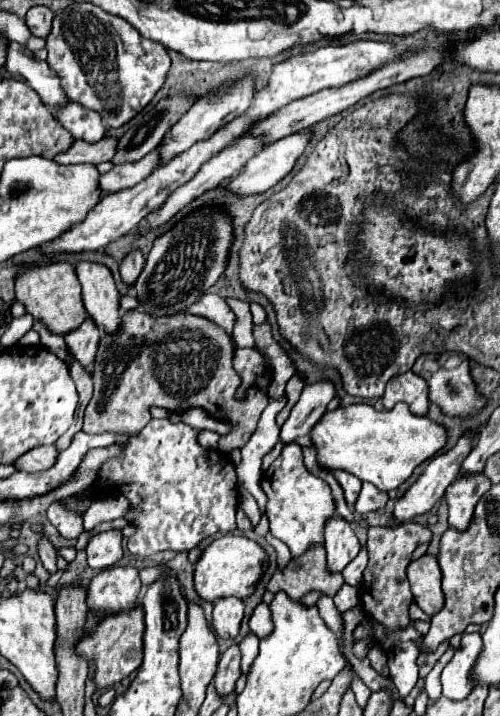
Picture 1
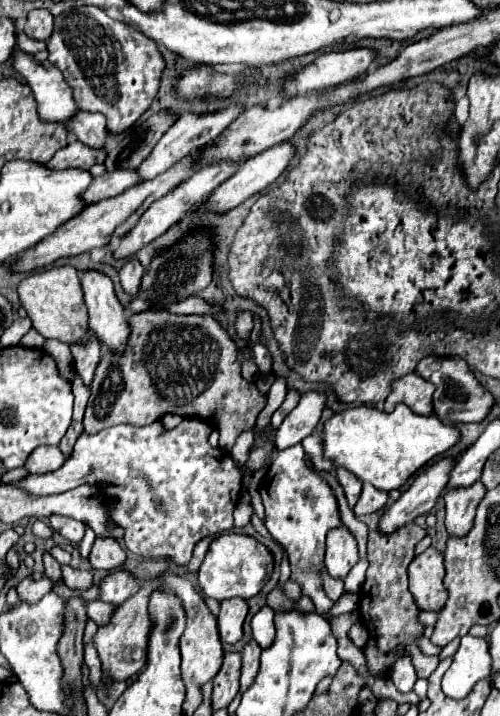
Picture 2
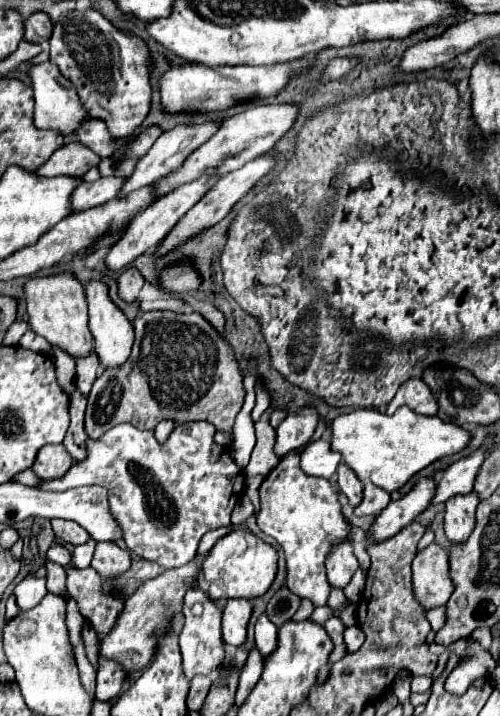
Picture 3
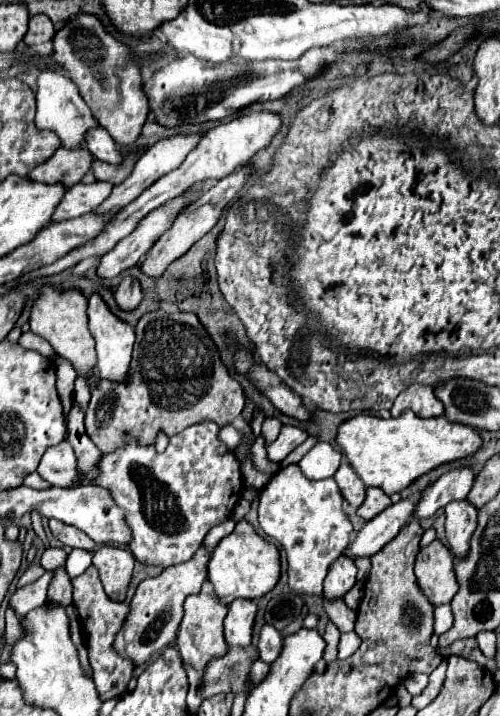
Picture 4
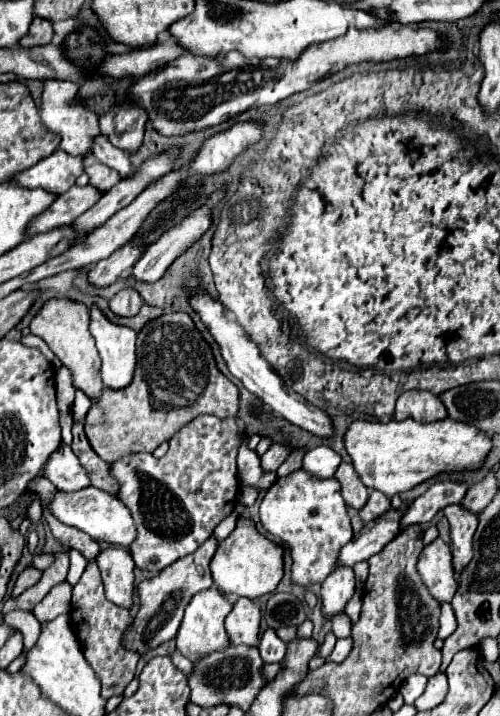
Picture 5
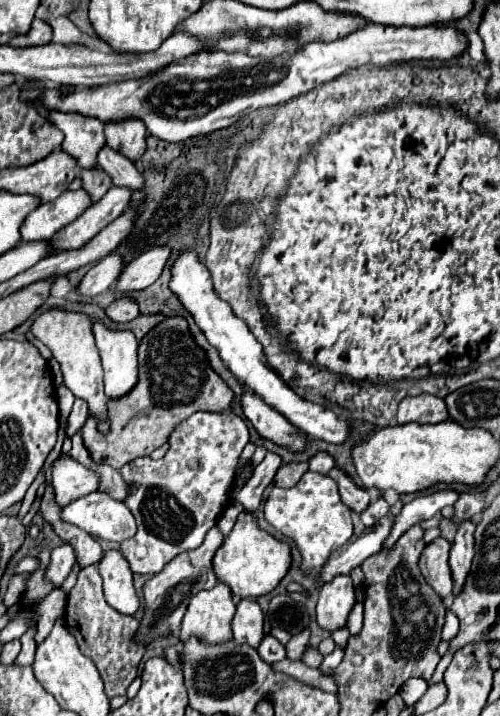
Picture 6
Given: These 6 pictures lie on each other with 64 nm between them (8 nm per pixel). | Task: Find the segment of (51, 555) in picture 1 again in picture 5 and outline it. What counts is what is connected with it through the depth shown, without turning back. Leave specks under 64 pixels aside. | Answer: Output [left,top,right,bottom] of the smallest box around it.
[34,582,72,624]

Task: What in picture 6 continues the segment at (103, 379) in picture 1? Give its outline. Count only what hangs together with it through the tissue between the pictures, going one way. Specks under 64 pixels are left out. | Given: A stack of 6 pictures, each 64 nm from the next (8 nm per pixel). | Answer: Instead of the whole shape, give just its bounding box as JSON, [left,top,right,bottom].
[82,318,234,470]

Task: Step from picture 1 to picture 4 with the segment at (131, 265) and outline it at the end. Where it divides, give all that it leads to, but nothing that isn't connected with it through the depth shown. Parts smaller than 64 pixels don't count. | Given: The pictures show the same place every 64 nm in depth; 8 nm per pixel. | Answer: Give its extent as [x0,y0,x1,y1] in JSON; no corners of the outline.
[114,278,142,312]

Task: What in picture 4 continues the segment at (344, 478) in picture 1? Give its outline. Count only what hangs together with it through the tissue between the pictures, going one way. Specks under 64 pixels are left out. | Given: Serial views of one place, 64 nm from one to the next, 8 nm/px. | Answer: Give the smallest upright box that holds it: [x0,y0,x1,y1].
[334,458,366,508]

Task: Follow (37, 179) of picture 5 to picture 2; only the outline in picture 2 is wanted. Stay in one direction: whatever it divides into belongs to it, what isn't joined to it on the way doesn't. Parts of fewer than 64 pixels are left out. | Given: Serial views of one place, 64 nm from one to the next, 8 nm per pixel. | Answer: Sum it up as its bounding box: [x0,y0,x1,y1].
[46,140,106,170]

